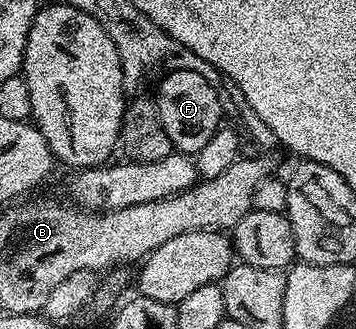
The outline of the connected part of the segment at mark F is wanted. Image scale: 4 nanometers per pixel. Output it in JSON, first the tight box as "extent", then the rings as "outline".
{"extent":[153,70,224,153],"outline":[[[168,70],[166,74],[159,83],[159,92],[153,95],[161,125],[165,133],[169,133],[169,141],[176,152],[197,153],[205,149],[209,137],[213,137],[213,133],[217,133],[224,122],[220,95],[215,92],[213,85],[209,85],[209,81],[205,81],[205,77],[201,77],[201,73]]]}

